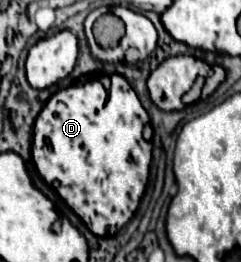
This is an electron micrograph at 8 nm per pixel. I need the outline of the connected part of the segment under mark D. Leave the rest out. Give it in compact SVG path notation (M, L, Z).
M118 73L110 75L110 87L102 85L100 75L80 77L76 85L54 93L36 119L32 135L32 159L38 173L98 237L116 235L132 219L140 205L152 161L152 143L142 137L142 129L148 125L148 121L150 117L136 91L126 77Z

